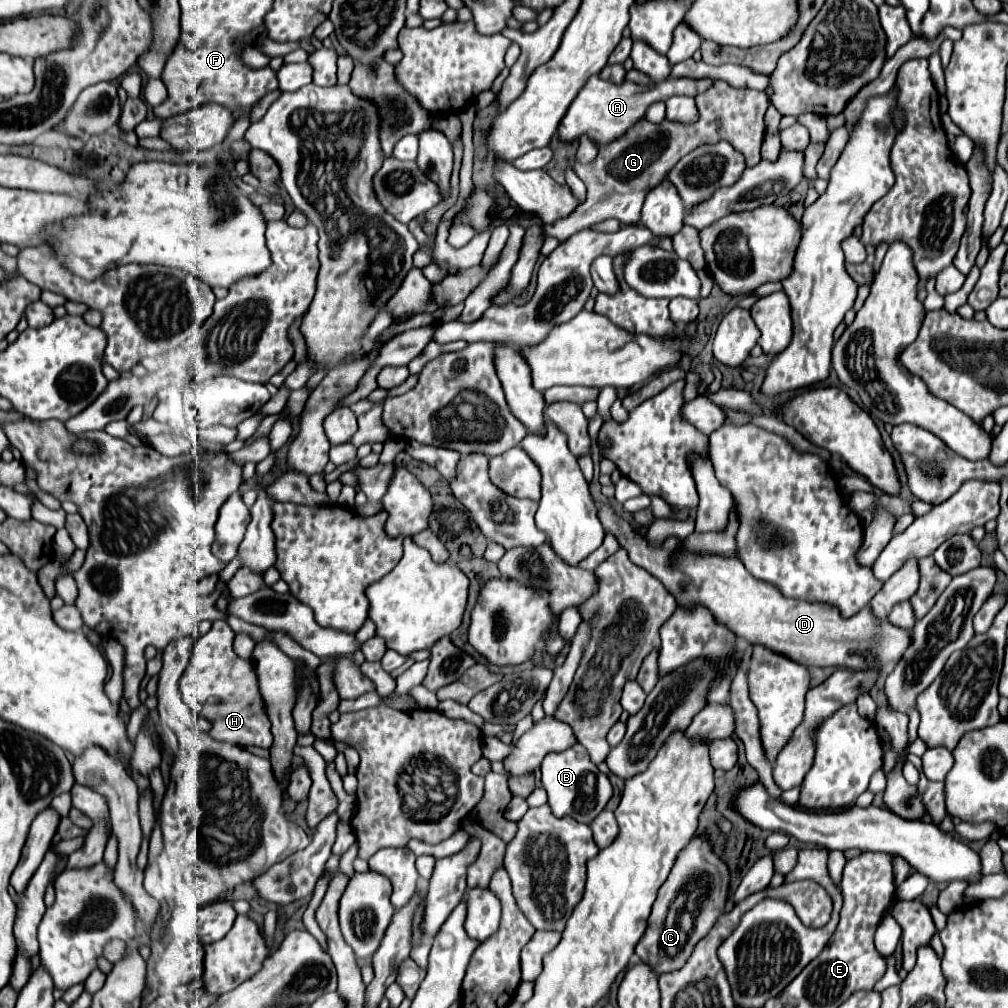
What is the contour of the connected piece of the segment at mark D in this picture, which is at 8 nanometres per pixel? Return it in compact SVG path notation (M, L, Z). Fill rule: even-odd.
M600 506L598 516L602 526L618 538L622 548L628 550L632 562L654 574L680 606L690 608L704 604L708 610L712 610L718 622L728 626L740 638L746 638L750 644L764 644L780 654L786 654L798 664L844 666L852 670L878 668L886 672L900 662L906 648L912 644L910 630L892 626L892 622L874 616L870 606L862 608L852 618L842 618L840 612L828 604L784 596L770 582L754 578L738 558L718 554L696 556L684 552L674 564L670 564L670 556L680 544L678 538L668 538L660 548L652 548L644 536L632 532L630 524L620 520L610 506Z

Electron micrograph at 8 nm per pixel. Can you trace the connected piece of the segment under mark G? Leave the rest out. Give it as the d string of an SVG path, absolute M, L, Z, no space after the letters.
M714 80L714 84L696 96L696 106L700 118L696 124L676 124L664 120L660 126L652 126L648 120L634 126L624 138L616 138L608 144L592 142L598 148L598 156L588 162L580 164L576 154L570 158L572 170L586 182L588 198L576 210L576 214L554 222L552 226L542 226L542 236L554 236L560 242L574 234L576 230L588 228L598 224L606 218L618 218L622 224L640 224L640 206L644 202L644 194L652 190L654 184L664 180L676 162L686 156L688 152L696 150L702 144L716 144L720 140L730 142L738 152L744 154L748 166L756 166L760 158L760 146L764 140L764 114L768 110L768 94L760 90L738 90L732 88L724 80Z

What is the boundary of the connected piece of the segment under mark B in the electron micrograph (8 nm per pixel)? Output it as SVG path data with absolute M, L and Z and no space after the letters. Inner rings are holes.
M574 744L562 752L550 752L542 762L542 786L548 792L548 804L556 816L572 816L582 824L590 824L612 796L612 784L604 772L590 760L582 744Z

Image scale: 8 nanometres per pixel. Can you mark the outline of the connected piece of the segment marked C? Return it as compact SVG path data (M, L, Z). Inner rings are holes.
M702 832L700 836L692 838L692 842L684 850L680 850L670 876L660 888L660 894L652 906L648 930L636 946L636 954L640 956L640 960L652 966L656 974L684 966L698 940L702 940L710 932L710 928L722 914L728 902L728 886L730 870L714 852L708 834Z

